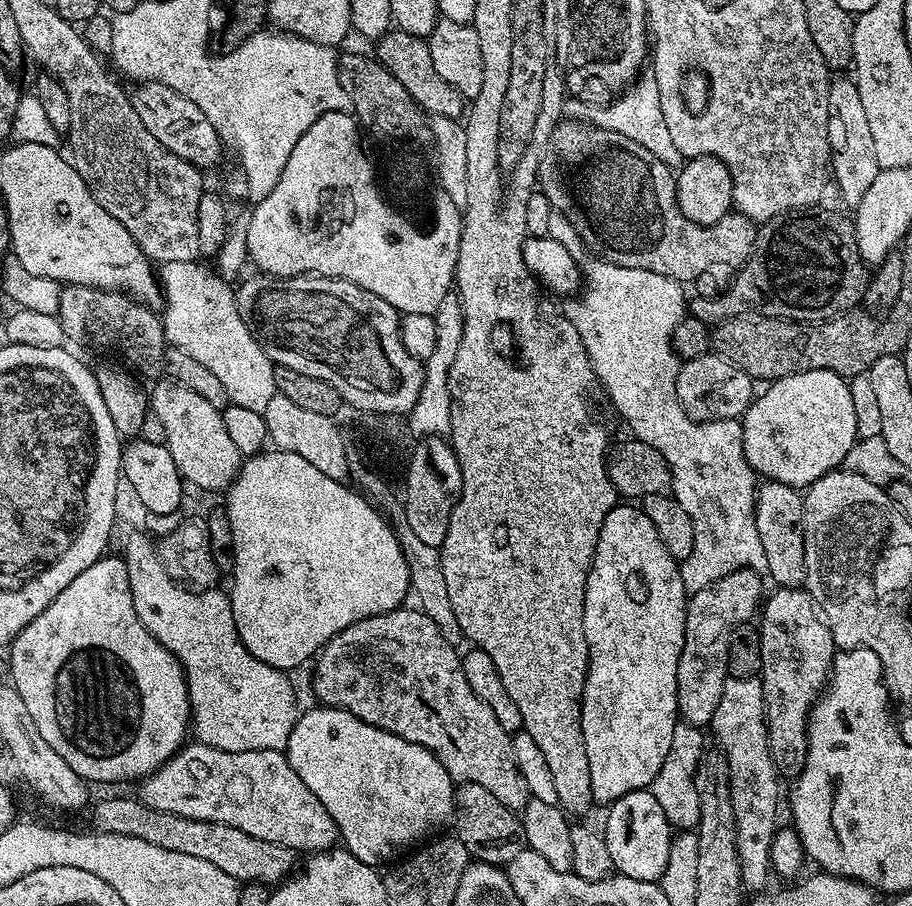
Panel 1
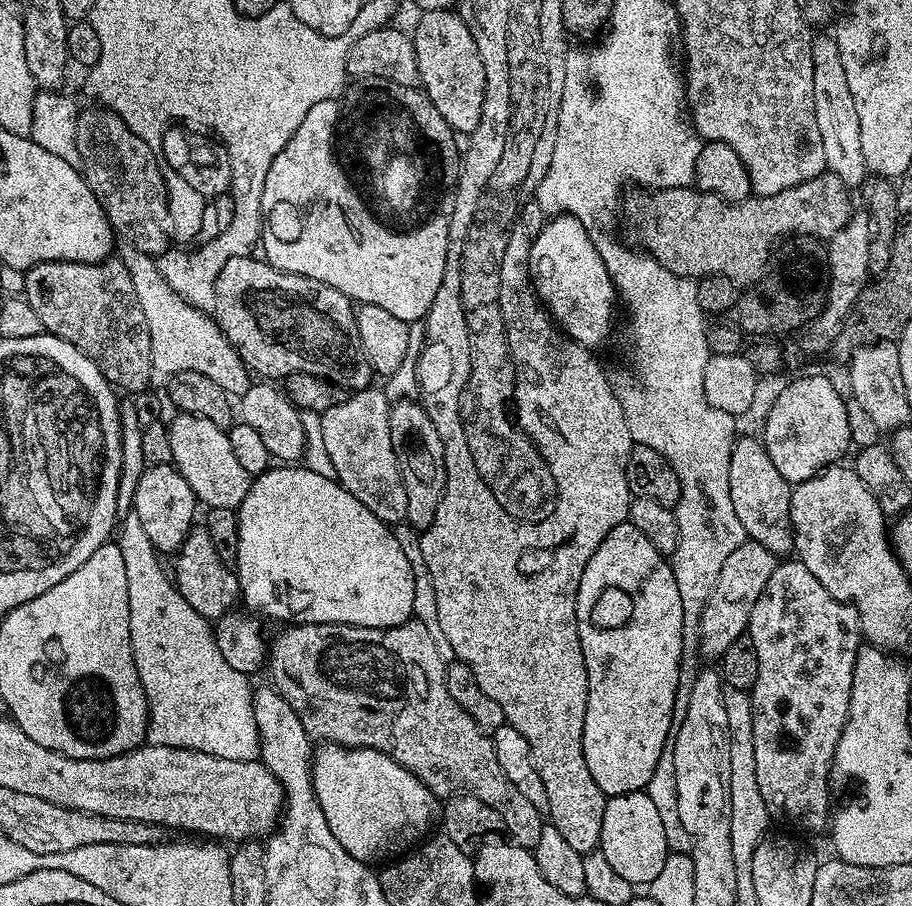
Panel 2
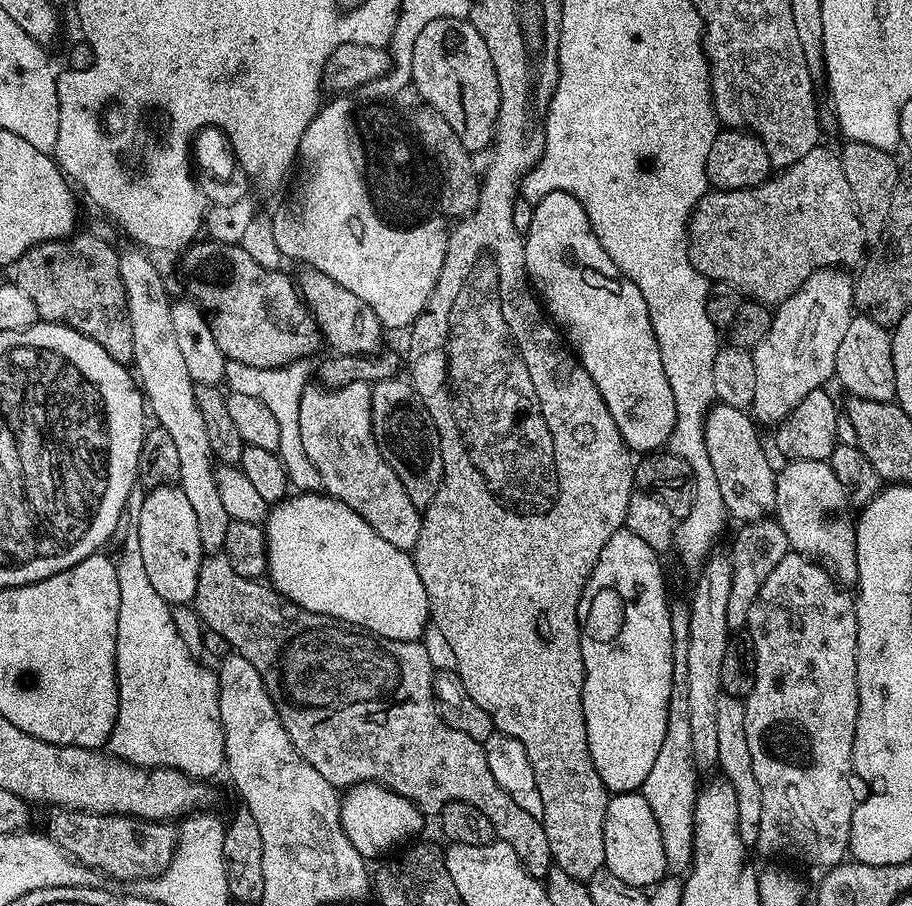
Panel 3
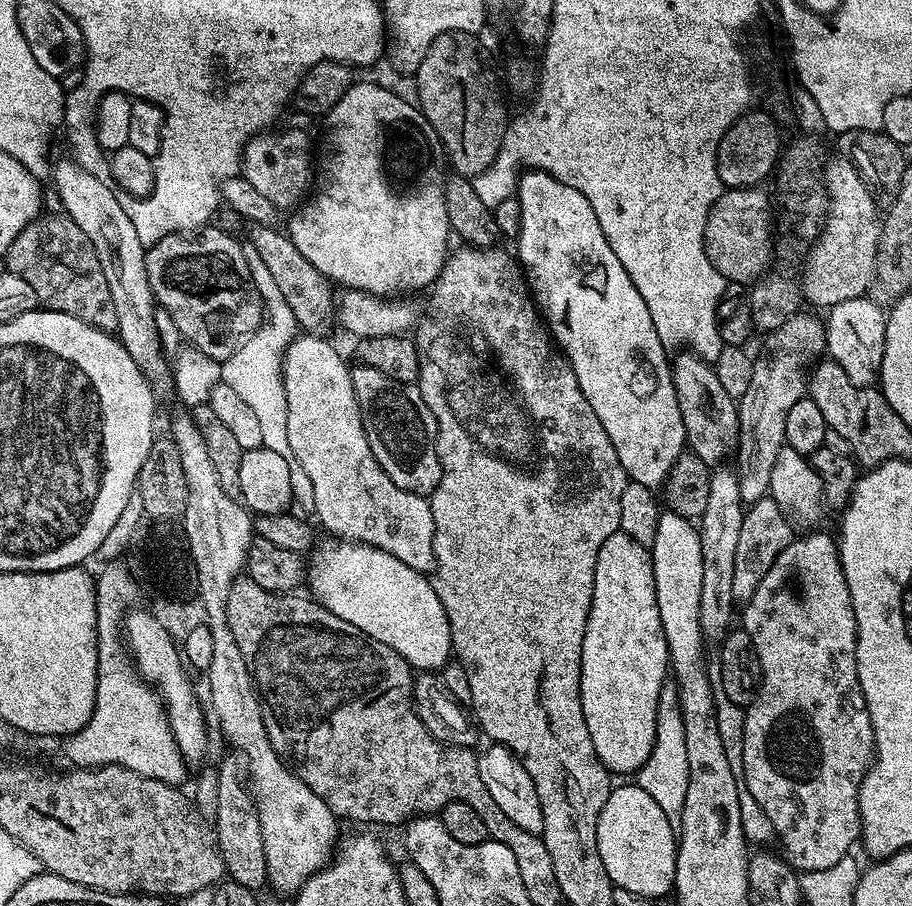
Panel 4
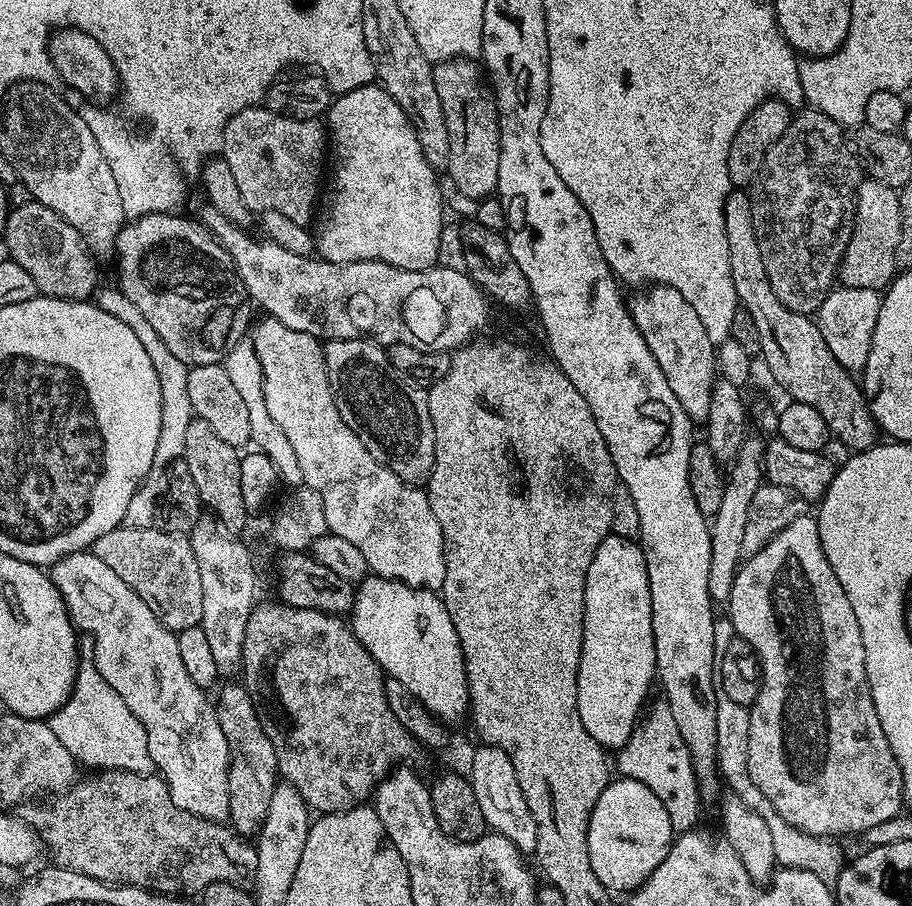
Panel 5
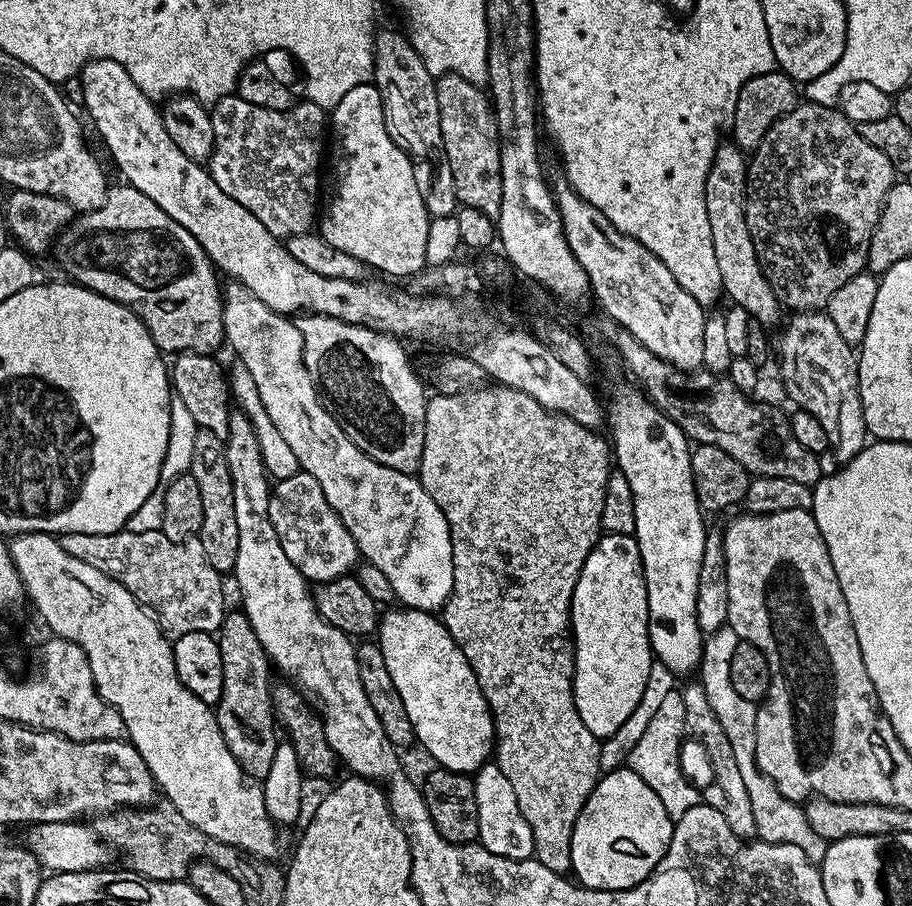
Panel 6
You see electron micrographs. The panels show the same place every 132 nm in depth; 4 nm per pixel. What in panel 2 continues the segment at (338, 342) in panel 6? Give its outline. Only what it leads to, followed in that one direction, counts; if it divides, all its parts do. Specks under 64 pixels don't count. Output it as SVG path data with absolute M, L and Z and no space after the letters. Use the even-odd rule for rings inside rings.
M412 400L393 403L388 409L388 417L402 482L406 486L406 521L417 530L429 528L438 514L438 502L442 502L446 486L446 458L442 438L438 438L438 430L434 430L434 422L428 417L428 410L423 403L416 401L415 404Z

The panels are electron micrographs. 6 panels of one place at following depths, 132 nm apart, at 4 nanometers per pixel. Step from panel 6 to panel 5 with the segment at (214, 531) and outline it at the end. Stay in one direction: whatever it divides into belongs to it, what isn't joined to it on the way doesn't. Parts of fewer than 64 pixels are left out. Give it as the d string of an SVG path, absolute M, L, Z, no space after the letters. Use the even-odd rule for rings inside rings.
M194 418L190 422L187 427L182 463L190 470L190 478L194 478L194 486L198 486L201 505L207 511L209 508L213 512L209 513L232 534L240 534L244 523L250 519L250 513L242 498L241 457L241 453L233 445L222 442L222 438L214 434L210 422L199 418Z

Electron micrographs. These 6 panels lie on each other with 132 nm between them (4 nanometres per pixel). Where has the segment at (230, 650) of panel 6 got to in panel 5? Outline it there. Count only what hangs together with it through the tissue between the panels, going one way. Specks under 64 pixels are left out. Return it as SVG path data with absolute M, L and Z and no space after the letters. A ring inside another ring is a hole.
M240 682L225 684L228 685L219 689L220 697L215 697L214 703L218 726L222 726L222 734L226 734L228 743L228 820L236 835L256 838L266 822L266 810L270 810L270 798L278 783L276 755L270 738L266 738L266 730L262 730L256 704L248 689Z

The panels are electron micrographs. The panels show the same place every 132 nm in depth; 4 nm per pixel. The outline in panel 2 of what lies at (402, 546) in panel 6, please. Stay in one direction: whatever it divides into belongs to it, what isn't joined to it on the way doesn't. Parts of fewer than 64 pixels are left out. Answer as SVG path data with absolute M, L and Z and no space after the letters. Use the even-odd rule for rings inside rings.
M376 386L353 391L338 406L326 410L319 417L318 440L324 444L326 454L330 454L330 462L336 471L335 479L340 481L340 485L354 494L354 498L358 498L358 502L370 509L383 524L396 526L396 523L406 521L406 486L402 482L396 447L390 432L389 407L390 400Z

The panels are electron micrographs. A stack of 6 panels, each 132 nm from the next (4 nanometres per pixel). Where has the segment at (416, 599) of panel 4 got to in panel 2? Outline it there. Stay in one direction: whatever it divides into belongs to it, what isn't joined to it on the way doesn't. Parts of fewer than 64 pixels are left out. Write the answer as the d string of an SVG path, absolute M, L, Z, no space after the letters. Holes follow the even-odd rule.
M275 466L269 467L249 483L246 498L242 498L240 507L236 512L236 525L238 526L238 554L234 571L239 595L242 597L243 607L256 604L256 608L264 608L268 612L268 580L276 580L276 576L288 576L288 616L292 616L289 625L302 624L353 624L363 628L393 628L413 619L412 607L416 604L416 576L412 573L412 564L404 553L402 545L396 541L391 527L383 524L354 494L350 494L340 485L340 481L318 474L307 466Z

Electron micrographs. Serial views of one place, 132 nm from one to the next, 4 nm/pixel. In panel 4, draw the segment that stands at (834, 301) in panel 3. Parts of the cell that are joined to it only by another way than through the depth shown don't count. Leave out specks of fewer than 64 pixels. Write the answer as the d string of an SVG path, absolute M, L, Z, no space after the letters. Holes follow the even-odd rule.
M804 315L791 316L782 327L767 333L764 353L753 359L750 386L738 402L740 434L734 449L734 467L740 499L748 506L768 495L774 458L778 458L778 450L786 447L787 415L794 404L806 396L810 365L826 348L825 321L821 317L819 320L816 316Z

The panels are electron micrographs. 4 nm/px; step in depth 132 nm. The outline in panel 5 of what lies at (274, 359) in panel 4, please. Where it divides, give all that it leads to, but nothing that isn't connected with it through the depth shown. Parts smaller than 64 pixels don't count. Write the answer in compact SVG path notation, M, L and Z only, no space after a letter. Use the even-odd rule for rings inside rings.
M245 338L238 341L225 355L222 363L226 374L230 374L230 382L234 382L234 387L238 389L238 395L242 397L244 414L248 417L248 434L251 443L255 445L258 451L270 458L277 470L279 479L284 484L288 483L288 486L303 485L302 466L298 466L298 457L294 454L294 446L290 446L286 434L282 434L278 422L274 422L274 418L270 418L270 410L266 410L262 362L258 362L258 354L254 350L251 339Z

